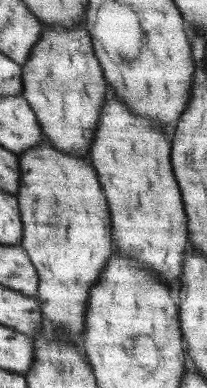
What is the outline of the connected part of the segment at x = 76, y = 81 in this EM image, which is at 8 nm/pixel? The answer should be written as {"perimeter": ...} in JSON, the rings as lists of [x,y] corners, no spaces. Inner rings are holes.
{"perimeter":[[[79,24],[71,29],[45,28],[40,40],[33,45],[33,49],[29,50],[29,59],[21,66],[23,90],[21,96],[27,100],[27,105],[35,114],[41,132],[45,134],[45,138],[53,148],[73,156],[87,156],[87,152],[90,151],[95,128],[97,128],[97,116],[107,98],[105,92],[109,92],[103,80],[103,72],[94,56],[90,38],[90,32]]]}

